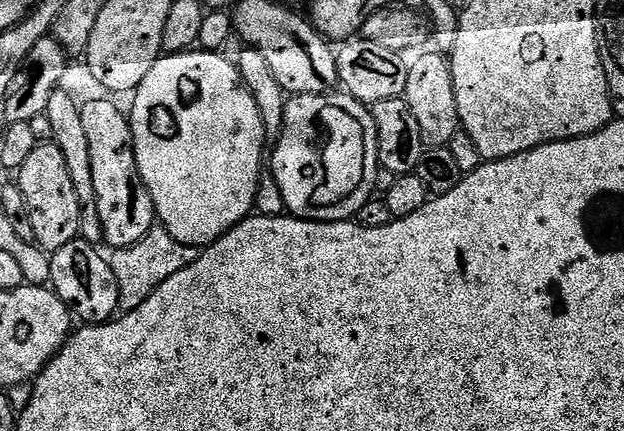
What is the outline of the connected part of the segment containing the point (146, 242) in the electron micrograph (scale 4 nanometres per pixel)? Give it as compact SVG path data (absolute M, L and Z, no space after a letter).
M156 224L148 234L141 236L141 240L137 240L137 244L120 250L112 249L110 253L113 276L117 276L119 308L126 312L141 308L141 304L145 304L145 300L149 300L149 296L153 296L153 292L157 292L157 288L169 280L169 276L177 276L181 268L189 268L189 264L199 258L201 250L200 247L186 246L173 240L173 236L162 224Z

